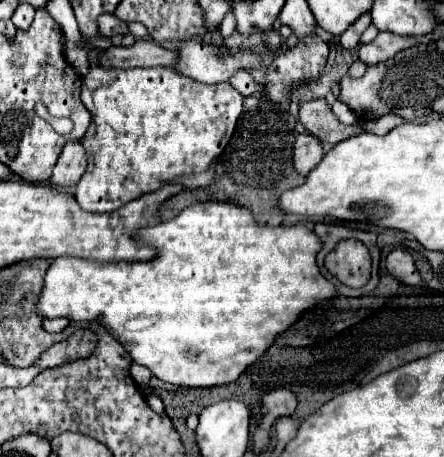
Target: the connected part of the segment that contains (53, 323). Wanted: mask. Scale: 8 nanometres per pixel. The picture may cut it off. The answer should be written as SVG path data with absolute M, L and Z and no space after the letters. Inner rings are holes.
M44 318L42 328L48 330L48 332L60 332L60 330L64 330L68 324L70 324L68 318Z

